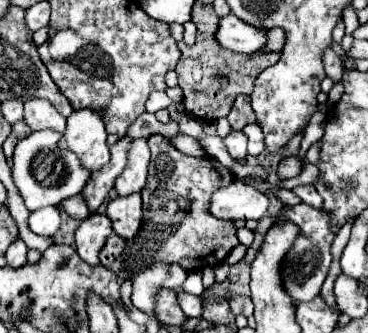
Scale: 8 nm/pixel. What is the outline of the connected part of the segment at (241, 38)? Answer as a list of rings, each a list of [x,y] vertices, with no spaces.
[[[229,13],[227,17],[223,17],[219,21],[217,41],[223,49],[251,55],[267,45],[267,33],[261,31],[259,27],[241,23],[241,19],[237,19],[233,13]]]

